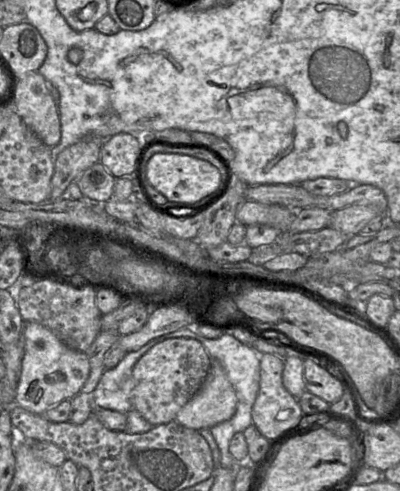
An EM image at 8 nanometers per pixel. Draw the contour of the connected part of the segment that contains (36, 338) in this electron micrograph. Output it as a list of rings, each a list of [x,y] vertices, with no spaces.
[[[24,321],[23,339],[25,352],[16,404],[34,414],[43,415],[48,409],[64,400],[71,400],[81,392],[90,373],[90,363],[85,352],[70,348],[41,324]]]

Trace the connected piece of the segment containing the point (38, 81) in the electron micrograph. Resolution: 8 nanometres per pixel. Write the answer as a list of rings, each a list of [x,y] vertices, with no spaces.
[[[38,71],[19,78],[13,108],[44,144],[57,145],[61,138],[61,122],[46,80]]]

